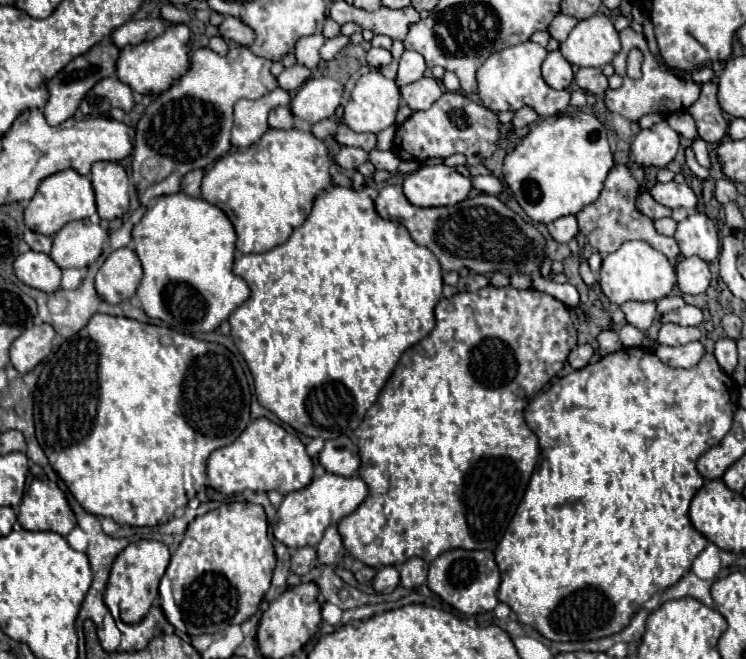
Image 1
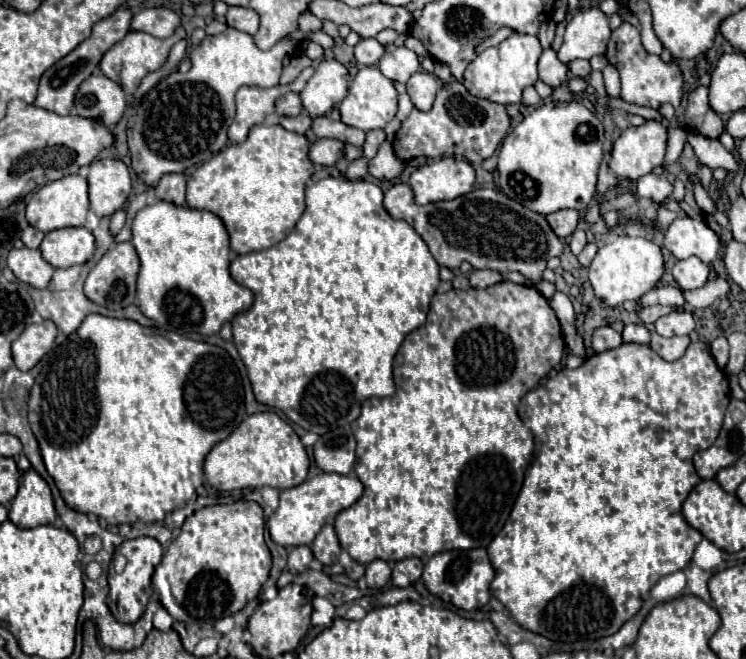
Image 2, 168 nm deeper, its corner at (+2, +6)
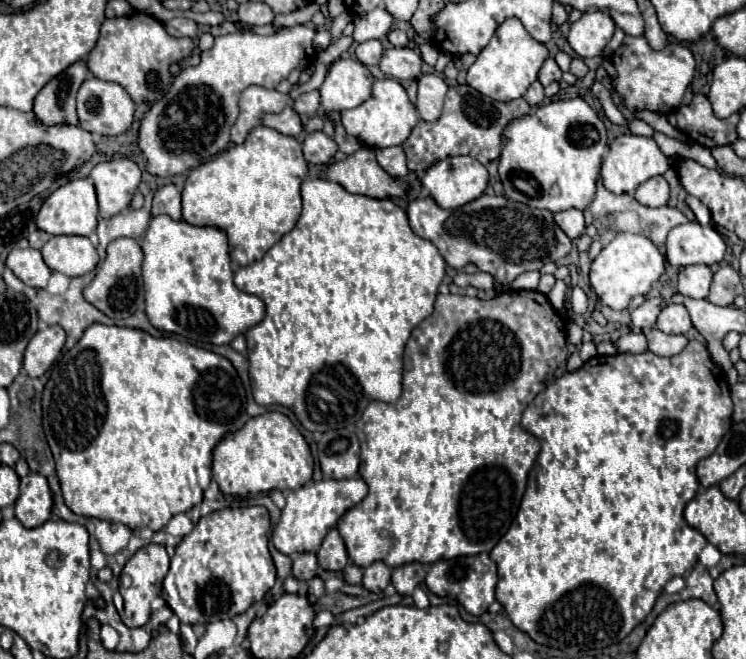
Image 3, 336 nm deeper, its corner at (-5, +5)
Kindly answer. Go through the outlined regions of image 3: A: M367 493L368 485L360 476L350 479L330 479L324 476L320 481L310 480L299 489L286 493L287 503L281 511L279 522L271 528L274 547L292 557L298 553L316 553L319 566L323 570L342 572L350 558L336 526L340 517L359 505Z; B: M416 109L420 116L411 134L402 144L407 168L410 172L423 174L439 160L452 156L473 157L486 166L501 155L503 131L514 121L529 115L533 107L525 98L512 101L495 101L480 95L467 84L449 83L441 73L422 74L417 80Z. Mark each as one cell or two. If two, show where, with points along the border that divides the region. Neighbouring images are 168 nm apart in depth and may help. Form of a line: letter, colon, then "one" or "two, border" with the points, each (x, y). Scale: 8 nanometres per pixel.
A: two, border (335, 528), (333, 527), (324, 536), (316, 552)
B: two, border (449, 83), (440, 115), (435, 120), (420, 118)

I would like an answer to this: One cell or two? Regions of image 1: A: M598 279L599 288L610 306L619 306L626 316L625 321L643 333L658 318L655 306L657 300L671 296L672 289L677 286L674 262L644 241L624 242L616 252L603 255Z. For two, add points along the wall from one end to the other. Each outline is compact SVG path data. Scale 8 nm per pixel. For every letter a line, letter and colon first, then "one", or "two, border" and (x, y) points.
A: two, border (654, 303), (652, 301), (629, 300), (619, 306)

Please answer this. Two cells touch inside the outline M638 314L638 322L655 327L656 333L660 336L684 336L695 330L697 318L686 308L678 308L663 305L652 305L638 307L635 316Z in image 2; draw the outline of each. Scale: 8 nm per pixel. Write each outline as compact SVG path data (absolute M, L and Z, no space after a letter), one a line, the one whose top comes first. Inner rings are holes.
M652 305L652 306L642 306L638 307L635 312L635 316L638 314L638 322L647 325L649 328L650 325L653 325L658 318L661 316L666 316L666 314L671 314L672 311L683 311L683 308L663 306L663 305Z
M686 308L683 311L672 311L671 314L661 316L653 324L656 333L660 336L684 336L689 335L695 330L697 318L694 313L691 313Z

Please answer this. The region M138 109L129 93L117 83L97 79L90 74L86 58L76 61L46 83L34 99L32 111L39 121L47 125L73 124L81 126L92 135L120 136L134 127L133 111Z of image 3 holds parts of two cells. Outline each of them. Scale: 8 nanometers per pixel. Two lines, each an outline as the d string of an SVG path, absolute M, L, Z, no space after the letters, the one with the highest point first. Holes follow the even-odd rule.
M83 58L46 83L37 93L32 109L39 121L47 125L78 125L77 93L90 75L86 58Z
M92 75L83 81L77 93L76 110L78 113L78 125L92 135L100 136L120 136L127 130L134 127L133 111L138 109L129 93L117 83L103 81Z

